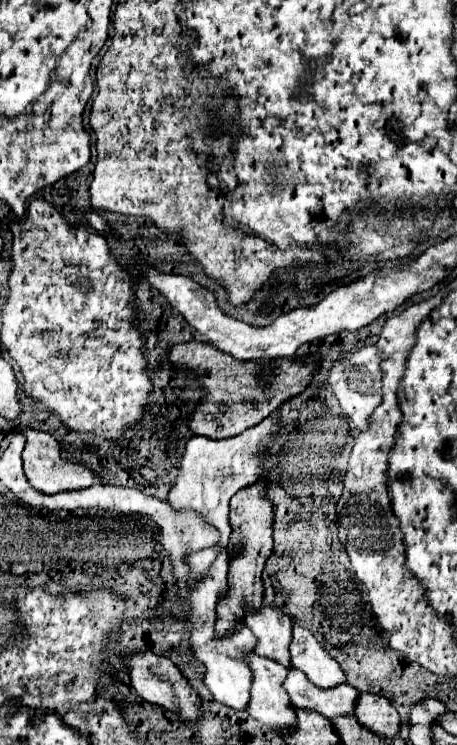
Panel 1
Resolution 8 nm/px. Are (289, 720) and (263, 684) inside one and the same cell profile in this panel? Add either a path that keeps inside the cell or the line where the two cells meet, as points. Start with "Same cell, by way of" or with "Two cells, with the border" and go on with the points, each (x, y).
Same cell, by way of (278, 702)

